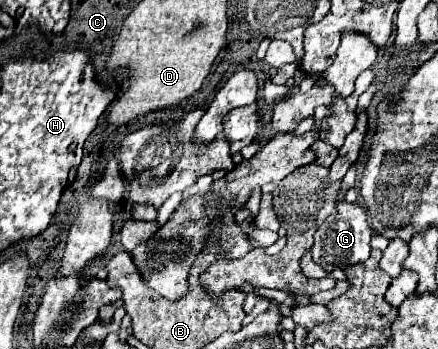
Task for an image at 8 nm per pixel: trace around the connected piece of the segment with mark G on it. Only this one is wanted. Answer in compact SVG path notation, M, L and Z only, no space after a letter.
M338 202L336 214L328 224L322 224L316 230L314 236L314 246L310 248L312 260L320 264L326 272L332 272L336 268L348 268L352 264L360 264L368 260L370 256L370 238L372 238L372 228L368 224L368 216L362 206L358 204L348 204L348 202Z

